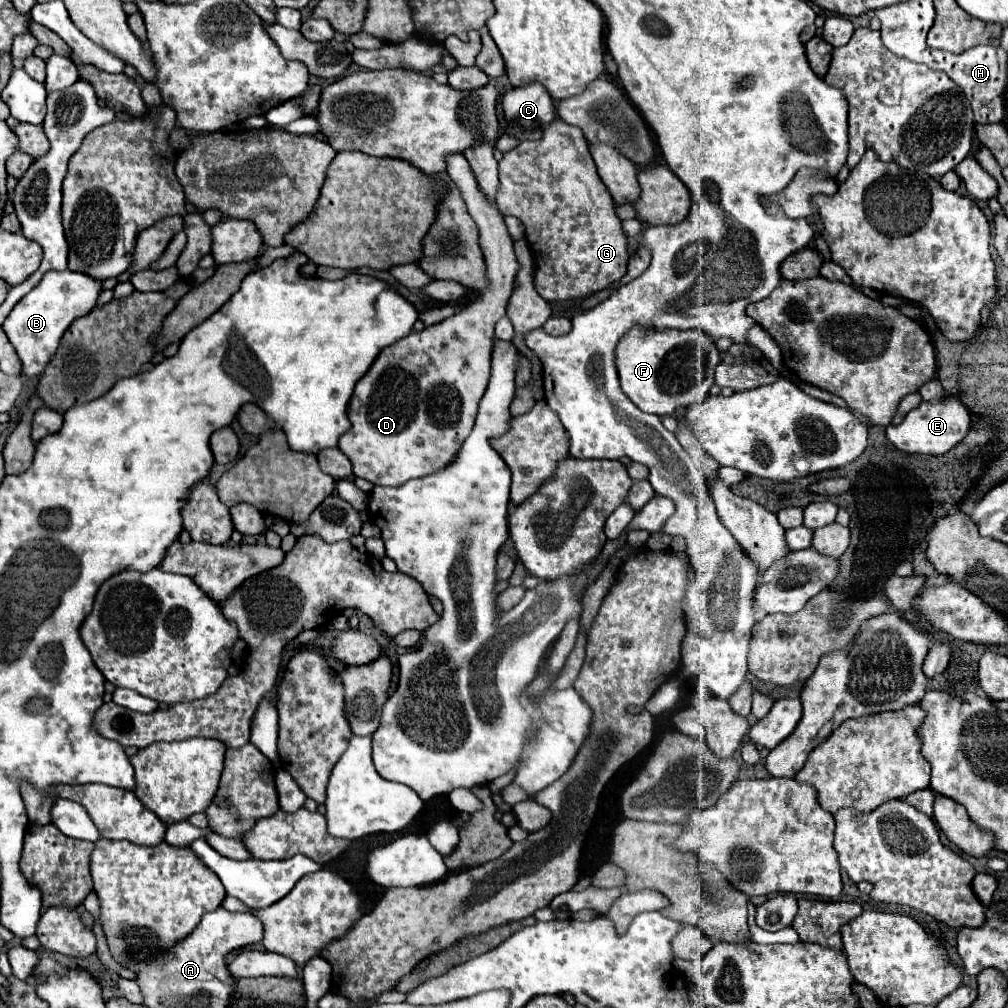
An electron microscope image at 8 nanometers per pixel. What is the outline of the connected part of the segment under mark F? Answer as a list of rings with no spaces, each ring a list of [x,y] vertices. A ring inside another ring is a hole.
[[[633,326],[617,344],[615,352],[621,388],[635,406],[649,414],[669,416],[675,408],[701,402],[715,384],[715,366],[721,354],[715,342],[699,328],[651,330]]]

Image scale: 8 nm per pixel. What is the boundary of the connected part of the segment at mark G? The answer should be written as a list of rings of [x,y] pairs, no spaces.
[[[555,118],[545,128],[541,140],[521,142],[517,148],[505,152],[499,162],[499,188],[495,200],[503,216],[515,216],[527,228],[525,236],[535,258],[535,290],[547,302],[579,300],[593,292],[605,290],[625,276],[629,260],[627,234],[615,214],[615,202],[597,174],[589,142],[585,140],[581,128]]]

